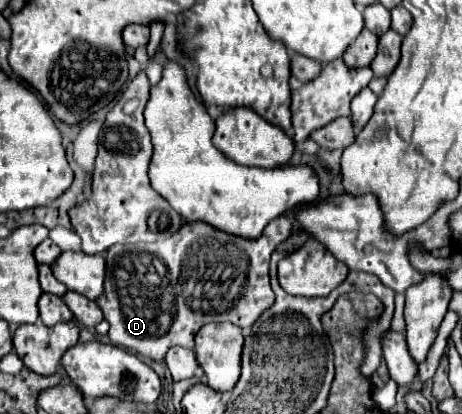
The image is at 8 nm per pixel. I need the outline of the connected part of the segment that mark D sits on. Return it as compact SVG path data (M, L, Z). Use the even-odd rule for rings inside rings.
M278 216L264 228L262 236L254 240L220 232L202 222L186 222L170 240L166 238L154 244L114 244L106 256L104 294L96 300L110 324L110 342L152 360L162 360L172 346L192 348L194 344L190 342L194 342L196 332L208 322L232 322L240 328L250 328L258 316L274 302L274 292L270 288L268 276L270 254L290 234L290 218ZM212 266L234 266L234 272L224 274L220 270L212 270Z

